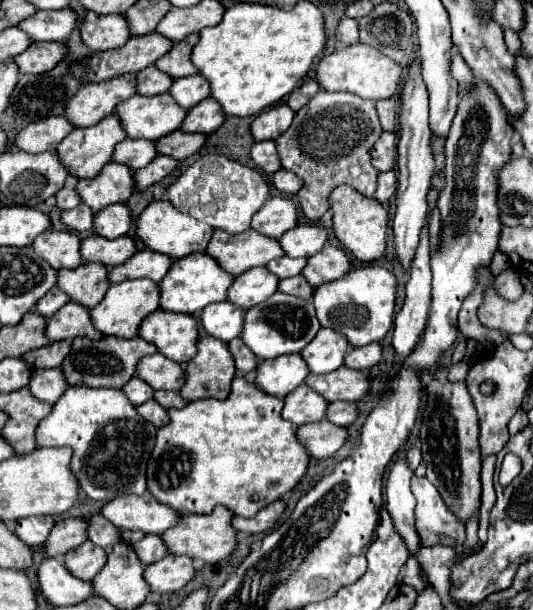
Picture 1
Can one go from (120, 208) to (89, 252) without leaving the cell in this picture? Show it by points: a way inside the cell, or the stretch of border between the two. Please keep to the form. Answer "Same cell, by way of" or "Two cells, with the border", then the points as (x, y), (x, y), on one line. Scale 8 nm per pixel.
Two cells, with the border (95, 232), (98, 235), (105, 237), (106, 239), (117, 239), (122, 235), (127, 235)

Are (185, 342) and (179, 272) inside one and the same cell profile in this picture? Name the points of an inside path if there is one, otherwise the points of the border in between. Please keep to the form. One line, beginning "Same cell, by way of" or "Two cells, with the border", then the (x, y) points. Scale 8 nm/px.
Two cells, with the border (160, 308), (165, 309), (169, 312), (187, 313), (192, 315)

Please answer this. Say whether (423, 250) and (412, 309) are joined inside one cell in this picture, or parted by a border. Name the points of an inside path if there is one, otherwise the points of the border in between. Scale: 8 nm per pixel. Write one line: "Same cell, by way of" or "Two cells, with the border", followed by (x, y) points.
Same cell, by way of (423, 282)

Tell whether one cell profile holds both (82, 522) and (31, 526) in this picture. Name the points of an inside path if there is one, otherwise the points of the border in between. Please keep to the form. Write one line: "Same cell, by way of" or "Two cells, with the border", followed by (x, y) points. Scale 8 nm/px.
Two cells, with the border (44, 545), (48, 540), (49, 534), (52, 532), (53, 526), (55, 526), (56, 519)

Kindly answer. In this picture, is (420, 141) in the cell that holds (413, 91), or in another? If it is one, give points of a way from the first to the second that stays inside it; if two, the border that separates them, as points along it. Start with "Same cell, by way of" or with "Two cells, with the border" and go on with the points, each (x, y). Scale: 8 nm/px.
Same cell, by way of (416, 116)

